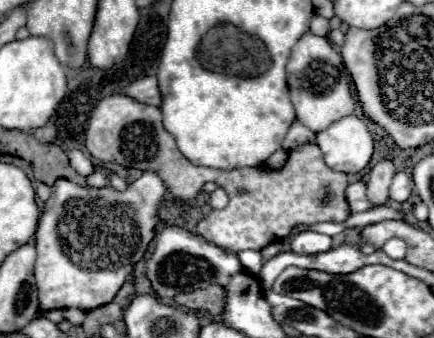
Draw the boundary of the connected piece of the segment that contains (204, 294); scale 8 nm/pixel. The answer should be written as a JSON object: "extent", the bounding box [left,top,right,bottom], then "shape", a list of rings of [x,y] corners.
{"extent":[174,284,224,316],"shape":[[[216,284],[208,286],[208,288],[200,288],[196,292],[188,292],[188,294],[180,294],[174,298],[176,304],[186,306],[190,310],[198,310],[198,312],[208,312],[210,316],[220,316],[222,312],[222,304],[224,304],[224,290]]]}

